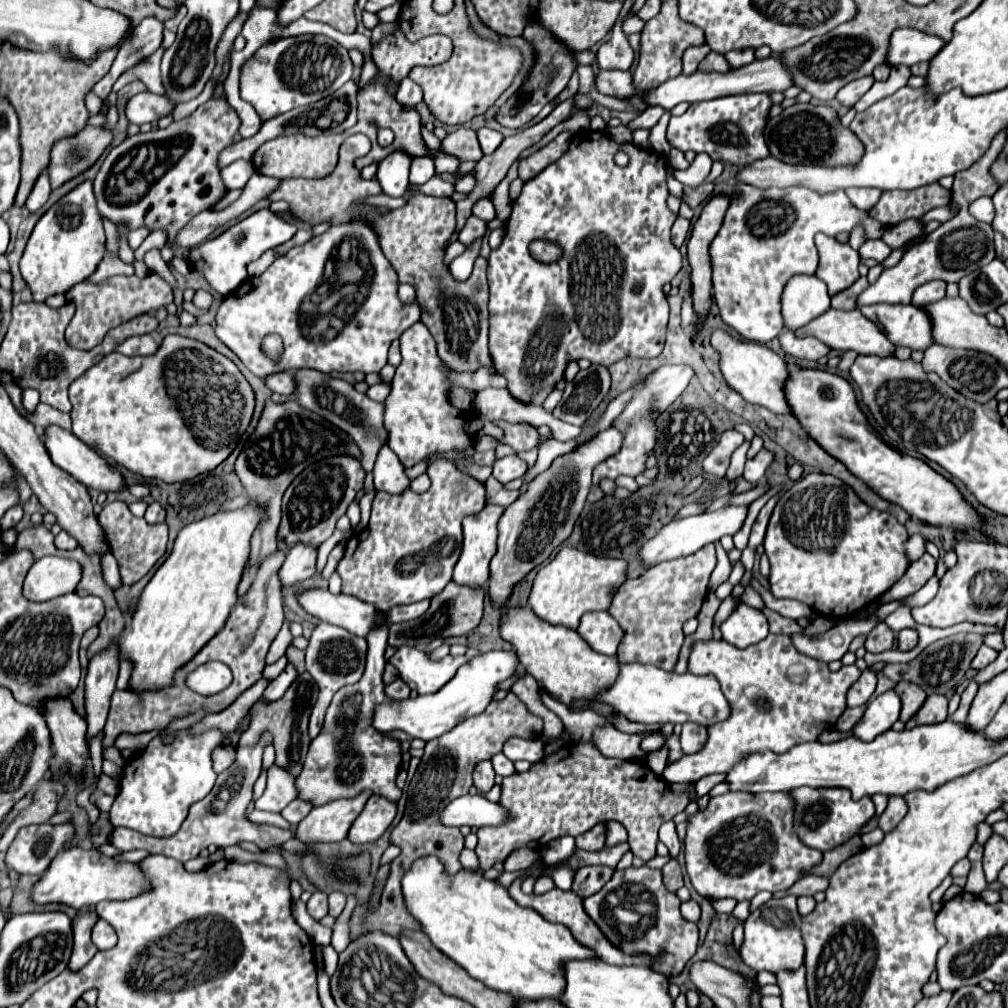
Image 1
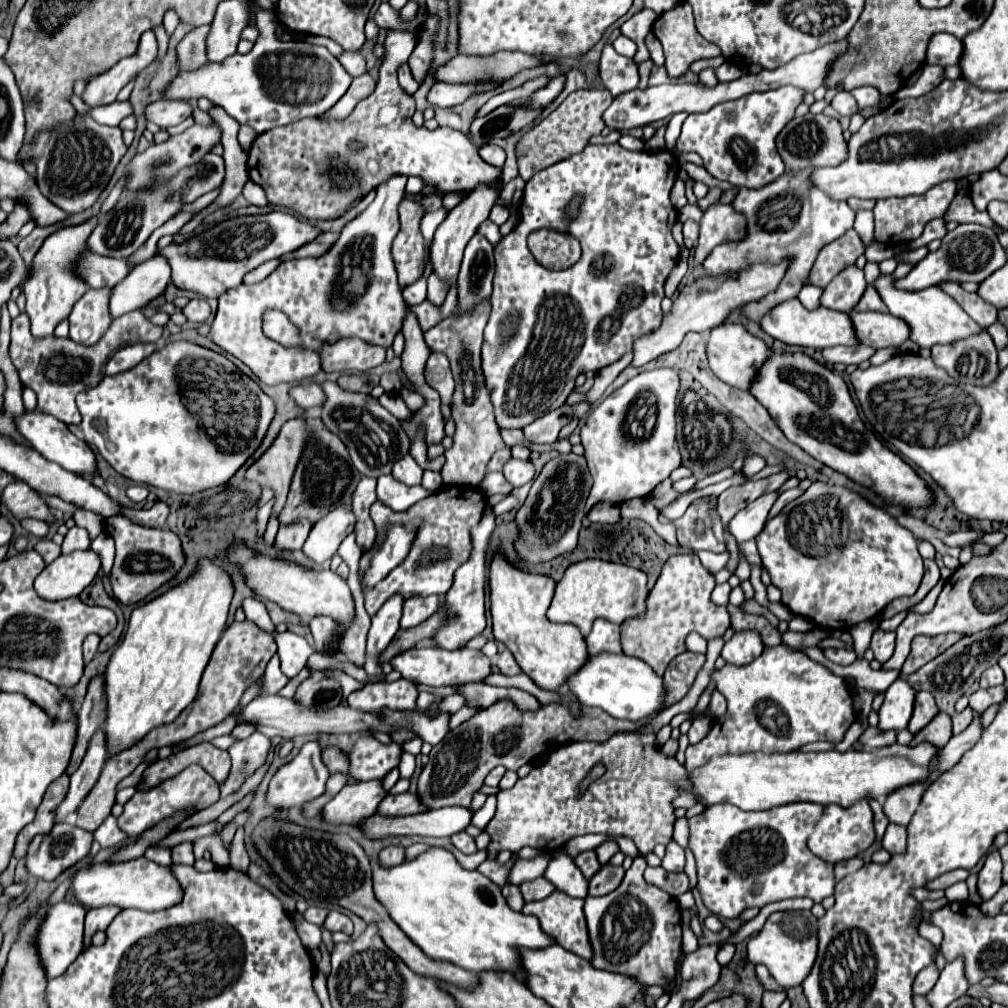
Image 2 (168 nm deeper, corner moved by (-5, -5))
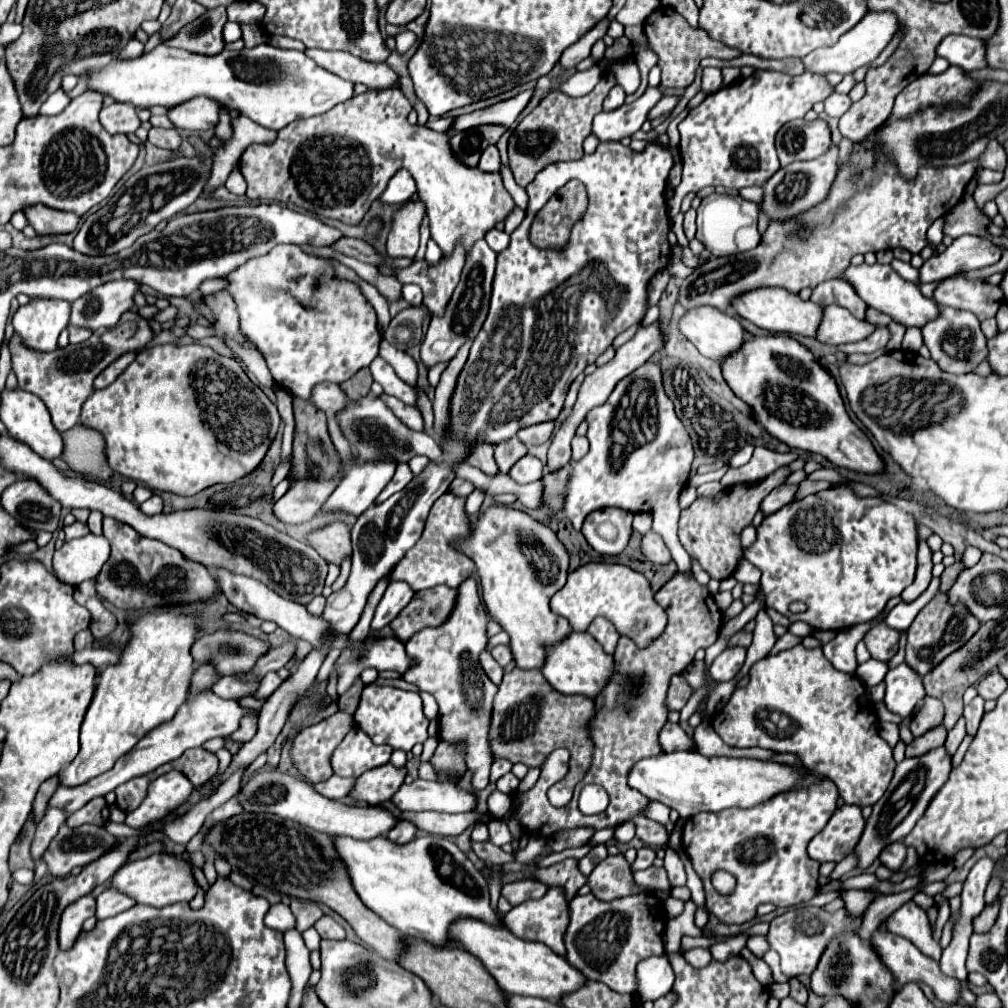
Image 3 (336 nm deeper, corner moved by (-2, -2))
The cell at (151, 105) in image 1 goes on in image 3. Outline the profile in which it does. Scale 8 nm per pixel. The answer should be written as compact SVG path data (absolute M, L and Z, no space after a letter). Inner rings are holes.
M193 97L185 103L179 103L175 107L171 107L167 111L169 121L177 127L177 129L213 129L215 123L219 121L219 105L213 99L207 97Z

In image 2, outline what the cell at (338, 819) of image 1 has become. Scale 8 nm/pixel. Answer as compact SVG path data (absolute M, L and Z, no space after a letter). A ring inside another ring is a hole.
M368 780L358 784L346 784L326 806L324 818L332 824L356 826L360 820L376 814L378 804L386 798L386 790L380 780Z

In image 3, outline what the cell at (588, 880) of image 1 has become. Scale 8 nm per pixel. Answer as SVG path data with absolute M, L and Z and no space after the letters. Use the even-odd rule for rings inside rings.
M619 853L615 857L607 857L603 859L589 875L589 883L591 893L603 901L611 901L617 897L625 897L631 895L635 891L649 891L647 887L639 887L633 885L633 875L631 875L631 867L625 861L625 857Z

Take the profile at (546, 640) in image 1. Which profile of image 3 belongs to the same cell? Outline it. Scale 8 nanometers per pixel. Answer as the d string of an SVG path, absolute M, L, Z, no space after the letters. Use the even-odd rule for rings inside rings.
M505 505L487 509L471 527L471 535L459 541L457 549L477 565L485 607L503 631L509 633L509 647L517 667L541 669L547 659L547 647L567 639L573 631L565 617L549 609L551 597L565 585L569 555L545 523Z

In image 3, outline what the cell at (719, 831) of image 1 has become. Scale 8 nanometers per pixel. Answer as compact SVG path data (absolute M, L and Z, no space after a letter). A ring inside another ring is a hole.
M823 783L815 791L779 795L779 799L771 799L771 803L763 803L751 811L719 811L687 819L683 849L703 879L707 911L727 925L747 923L761 903L791 907L819 895L819 863L809 857L807 843L827 825L827 819L837 809L837 797L835 783ZM719 869L729 871L737 879L735 891L729 895L721 895L711 885L711 875Z

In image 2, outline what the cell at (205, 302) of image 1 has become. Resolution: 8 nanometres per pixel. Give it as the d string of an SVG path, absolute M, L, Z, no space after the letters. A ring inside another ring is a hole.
M194 298L190 300L184 308L182 308L182 314L188 318L188 322L194 322L194 324L200 324L200 322L206 322L208 316L210 316L210 306L204 298Z

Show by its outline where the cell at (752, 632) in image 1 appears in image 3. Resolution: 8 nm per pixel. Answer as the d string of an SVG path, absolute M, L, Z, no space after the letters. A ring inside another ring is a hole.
M727 647L709 667L709 673L715 681L731 681L745 663L745 647Z

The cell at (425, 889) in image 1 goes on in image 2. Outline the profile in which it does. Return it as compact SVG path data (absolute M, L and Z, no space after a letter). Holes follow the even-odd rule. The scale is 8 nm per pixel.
M428 848L414 860L406 860L394 868L382 868L378 860L372 860L372 882L376 900L388 910L390 918L420 950L424 950L430 958L452 962L464 970L476 974L482 970L506 970L518 976L522 972L522 966L516 948L538 950L554 944L546 934L542 934L540 924L534 916L524 916L510 910L500 888L492 880L488 880L478 870L462 868L454 854L444 848Z

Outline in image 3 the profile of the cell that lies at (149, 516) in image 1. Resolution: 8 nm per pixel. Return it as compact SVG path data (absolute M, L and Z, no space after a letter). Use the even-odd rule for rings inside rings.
M153 495L151 499L147 499L145 503L141 503L141 511L147 513L147 515L155 515L155 513L161 513L163 511L163 501L159 495Z

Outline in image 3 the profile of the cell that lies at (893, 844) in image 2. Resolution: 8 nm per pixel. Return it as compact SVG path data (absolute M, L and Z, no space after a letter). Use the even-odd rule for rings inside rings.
M895 841L895 843L891 843L889 847L885 847L883 851L881 851L881 855L879 855L879 861L885 865L885 867L889 867L889 869L899 869L901 865L903 865L903 861L905 861L905 845L901 843L901 841Z

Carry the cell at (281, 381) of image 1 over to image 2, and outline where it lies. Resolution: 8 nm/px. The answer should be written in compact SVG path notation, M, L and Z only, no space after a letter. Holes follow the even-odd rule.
M304 380L304 384L298 384L296 388L292 388L292 390L290 390L290 396L292 396L292 398L296 400L296 404L302 406L304 410L322 406L322 402L326 400L324 394L322 394L322 388L320 388L316 382L310 382L310 380Z

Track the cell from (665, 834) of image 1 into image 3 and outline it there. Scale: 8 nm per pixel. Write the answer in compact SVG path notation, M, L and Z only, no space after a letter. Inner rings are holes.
M667 847L667 853L665 853L665 871L667 871L667 877L671 879L671 885L677 887L677 885L685 885L685 869L683 869L683 861L679 859L677 851L671 851Z

